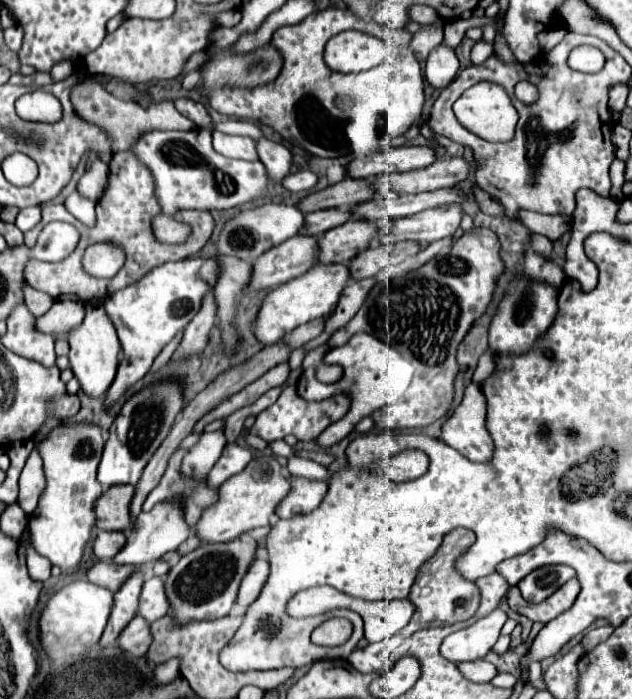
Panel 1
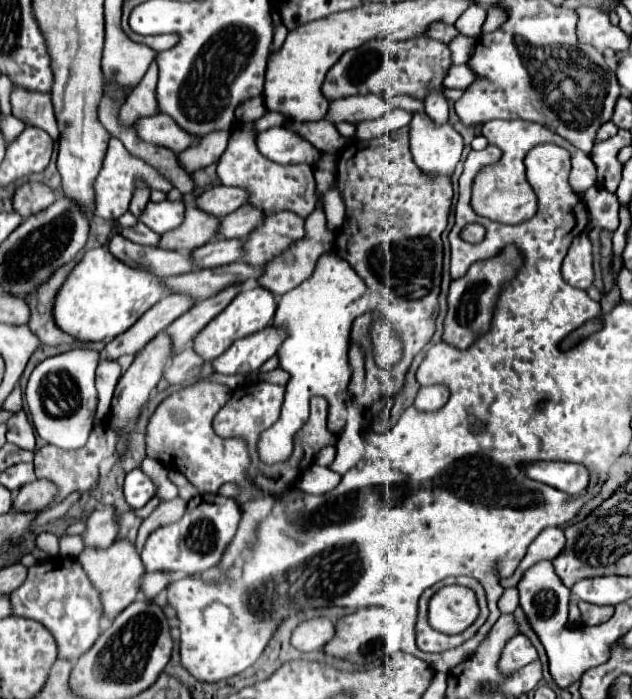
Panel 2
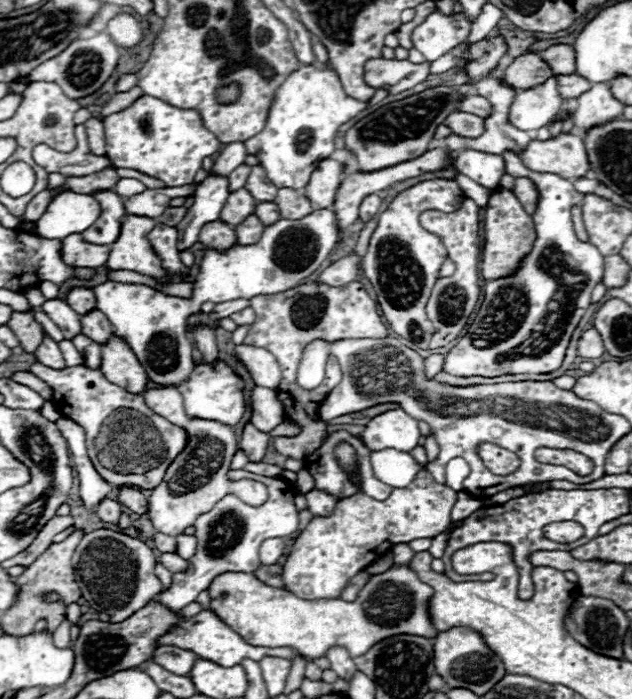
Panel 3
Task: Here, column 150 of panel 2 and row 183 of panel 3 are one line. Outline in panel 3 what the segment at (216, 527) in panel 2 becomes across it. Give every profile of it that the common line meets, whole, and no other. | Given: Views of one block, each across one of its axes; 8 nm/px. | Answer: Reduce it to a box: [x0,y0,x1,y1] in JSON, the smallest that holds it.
[444,152,604,376]

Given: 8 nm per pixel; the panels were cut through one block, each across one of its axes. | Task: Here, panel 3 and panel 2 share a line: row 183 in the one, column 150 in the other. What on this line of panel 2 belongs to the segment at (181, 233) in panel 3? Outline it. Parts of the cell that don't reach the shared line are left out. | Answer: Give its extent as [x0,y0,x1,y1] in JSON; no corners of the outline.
[144,202,184,234]

